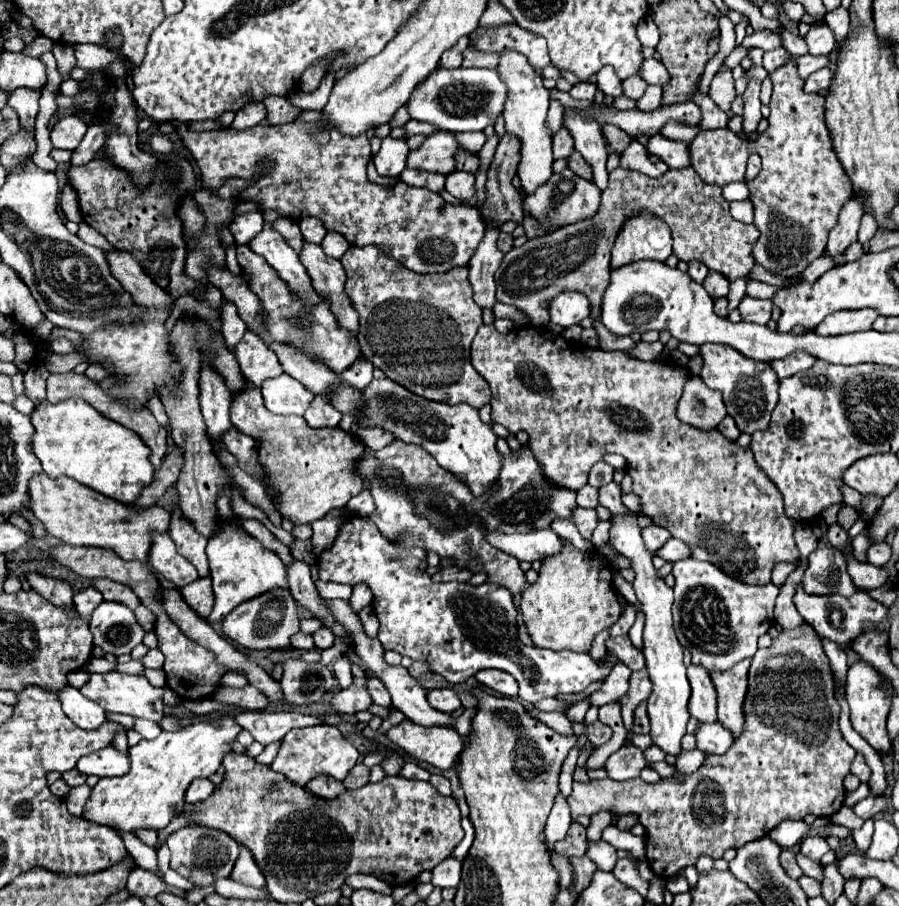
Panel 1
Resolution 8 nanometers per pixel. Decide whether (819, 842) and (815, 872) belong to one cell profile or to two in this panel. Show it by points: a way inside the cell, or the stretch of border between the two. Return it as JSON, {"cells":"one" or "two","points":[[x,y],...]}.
{"cells":"two","points":[[797,851],[799,851],[800,854],[806,855],[807,857],[809,857],[809,859],[819,862]]}

